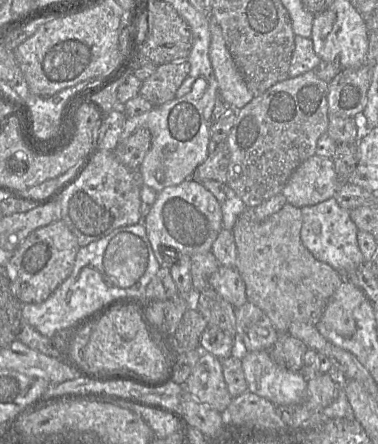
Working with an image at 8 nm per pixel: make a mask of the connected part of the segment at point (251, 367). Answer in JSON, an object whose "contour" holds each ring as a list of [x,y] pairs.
{"contour":[[[269,351],[245,352],[242,367],[248,391],[282,406],[305,400],[308,380],[276,364]]]}

